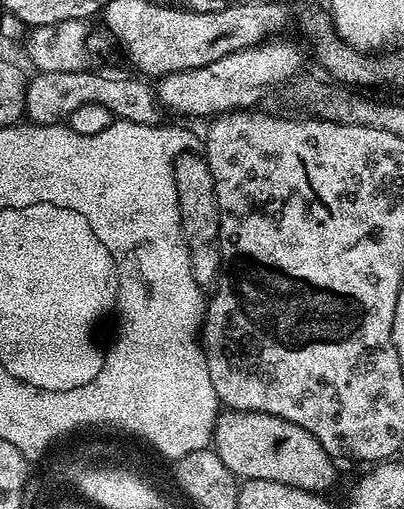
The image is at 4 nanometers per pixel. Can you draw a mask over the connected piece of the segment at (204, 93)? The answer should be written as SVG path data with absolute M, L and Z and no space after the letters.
M284 38L265 40L253 48L243 48L210 66L194 70L171 72L155 81L154 91L161 109L177 112L180 116L208 116L215 118L226 112L248 110L256 104L279 80L287 76L296 78L304 68L304 52L296 44Z

